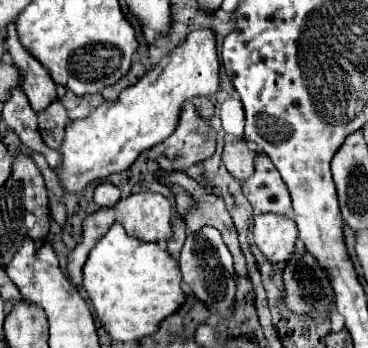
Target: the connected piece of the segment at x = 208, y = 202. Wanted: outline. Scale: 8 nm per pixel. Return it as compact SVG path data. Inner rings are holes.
M167 172L163 178L167 178L169 184L179 184L185 190L189 190L191 194L195 194L197 206L191 210L191 214L187 214L187 228L191 232L197 232L203 226L213 226L221 232L223 242L227 244L229 252L233 254L235 260L235 270L239 276L249 276L247 264L245 264L245 256L239 248L239 240L237 240L237 230L233 226L233 220L225 208L225 202L221 196L213 194L213 192L205 192L199 182L195 182L193 178L189 178L185 172Z

